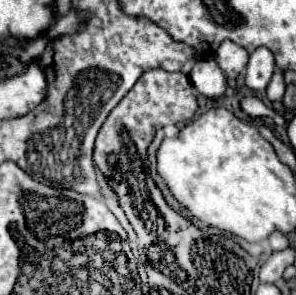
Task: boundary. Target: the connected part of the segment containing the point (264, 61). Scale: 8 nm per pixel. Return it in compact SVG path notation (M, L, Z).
M264 47L256 49L250 55L250 61L246 67L246 85L254 91L264 91L268 81L272 79L274 69L276 69L276 63L274 63L272 51Z

